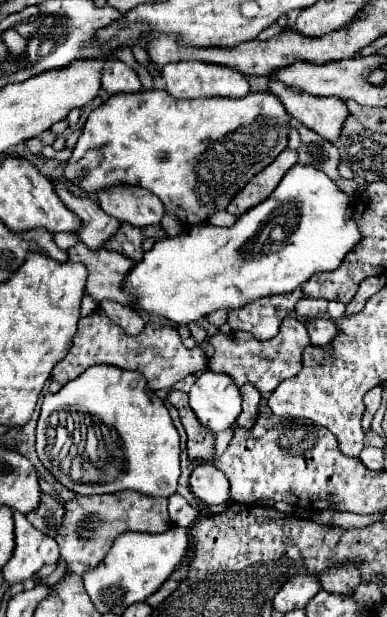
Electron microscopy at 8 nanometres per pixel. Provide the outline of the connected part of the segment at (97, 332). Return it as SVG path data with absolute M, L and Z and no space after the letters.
M96 309L92 315L82 317L78 321L78 331L72 343L72 349L68 355L56 363L52 369L52 377L66 385L68 381L76 379L80 373L84 373L92 365L100 363L110 363L120 369L128 371L138 371L146 377L146 383L152 391L156 389L170 389L176 381L184 379L186 375L198 371L204 367L204 353L200 347L186 349L180 341L180 335L174 327L170 325L158 325L158 323L148 323L144 331L138 337L126 335L116 323L112 323L102 309Z

